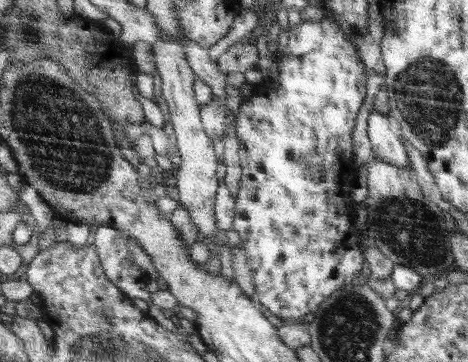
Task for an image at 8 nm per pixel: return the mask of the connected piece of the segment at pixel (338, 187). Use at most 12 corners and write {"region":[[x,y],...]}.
{"region":[[292,25],[241,103],[238,232],[284,322],[357,281],[367,69]]}

